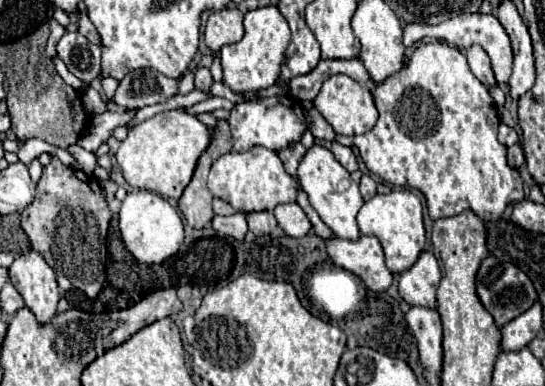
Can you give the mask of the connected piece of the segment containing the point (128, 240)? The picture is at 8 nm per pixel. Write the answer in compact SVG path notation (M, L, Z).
M132 191L122 201L120 209L120 235L126 249L142 263L154 265L176 255L184 241L184 225L178 211L158 193L152 191Z

